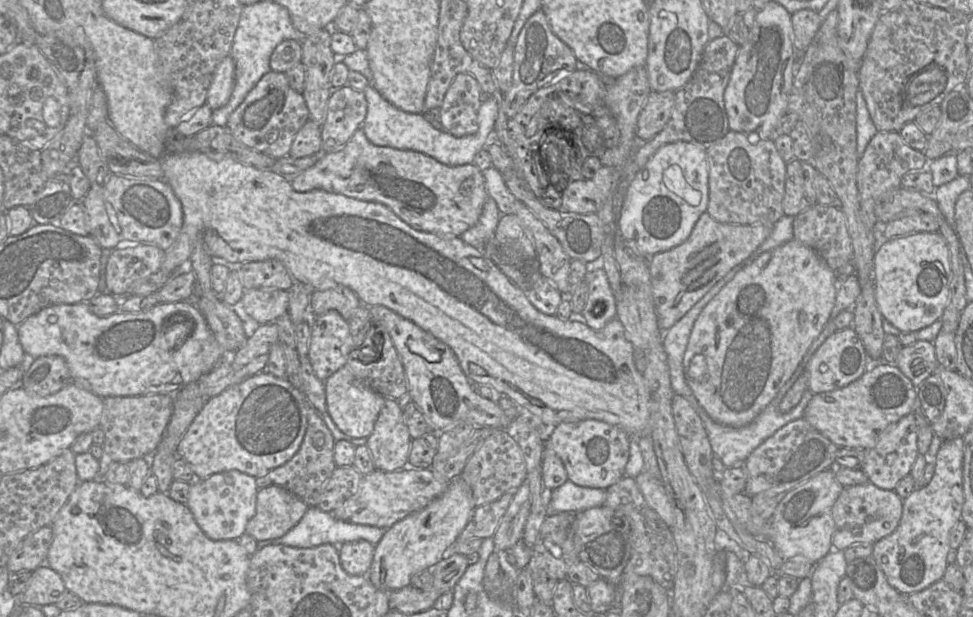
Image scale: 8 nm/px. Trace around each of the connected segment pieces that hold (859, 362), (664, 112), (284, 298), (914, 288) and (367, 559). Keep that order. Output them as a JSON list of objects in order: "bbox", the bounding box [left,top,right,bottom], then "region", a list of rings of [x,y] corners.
[{"bbox":[804,327,883,394],"region":[[[853,327],[835,331],[816,350],[807,363],[804,373],[808,377],[808,389],[813,394],[834,391],[860,378],[871,365],[883,361],[871,361],[862,340]]]},{"bbox":[637,91,675,142],"region":[[[651,91],[637,124],[639,142],[646,142],[658,134],[668,123],[675,104],[675,91]]]},{"bbox":[241,289,290,324],"region":[[[246,289],[241,301],[251,320],[266,324],[288,313],[290,293],[281,289]]]},{"bbox":[874,232,951,332],"region":[[[917,232],[888,239],[874,255],[875,298],[879,311],[901,332],[914,332],[941,319],[949,299],[951,264],[948,245],[939,232]]]},{"bbox":[339,540,375,576],"region":[[[366,540],[344,543],[339,546],[340,564],[352,576],[366,575],[374,558],[375,545]]]}]

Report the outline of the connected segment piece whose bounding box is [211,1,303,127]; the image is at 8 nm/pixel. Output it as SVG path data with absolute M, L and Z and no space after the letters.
M259 1L242 8L231 45L230 56L235 63L235 83L228 103L211 115L211 125L226 127L229 116L244 101L247 94L269 71L274 49L284 40L301 41L303 36L294 28L288 10L272 1Z

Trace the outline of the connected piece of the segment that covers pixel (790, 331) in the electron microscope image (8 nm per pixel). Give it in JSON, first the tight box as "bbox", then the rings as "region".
{"bbox":[683,239,837,428],"region":[[[792,239],[762,253],[752,264],[740,270],[704,307],[689,338],[683,370],[693,395],[713,421],[735,428],[743,427],[767,407],[828,322],[837,287],[835,271],[811,248]]]}

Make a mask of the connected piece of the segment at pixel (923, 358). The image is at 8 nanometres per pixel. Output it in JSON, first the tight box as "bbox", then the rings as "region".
{"bbox":[896,340,940,387],"region":[[[917,340],[911,345],[903,346],[896,366],[917,387],[940,366],[933,342]]]}

